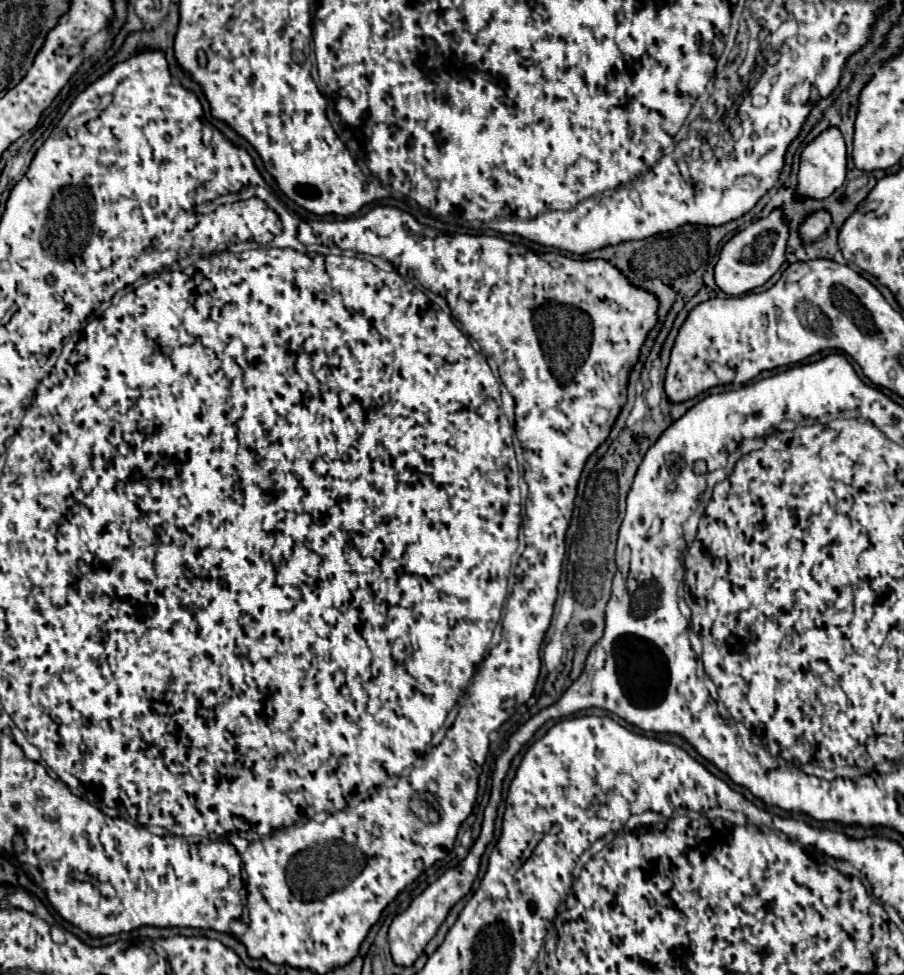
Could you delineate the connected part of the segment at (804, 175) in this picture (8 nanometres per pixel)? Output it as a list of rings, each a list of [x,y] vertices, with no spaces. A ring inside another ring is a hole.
[[[836,126],[820,132],[812,142],[808,142],[800,154],[800,176],[796,180],[796,198],[828,198],[846,179],[846,145],[842,132]]]

